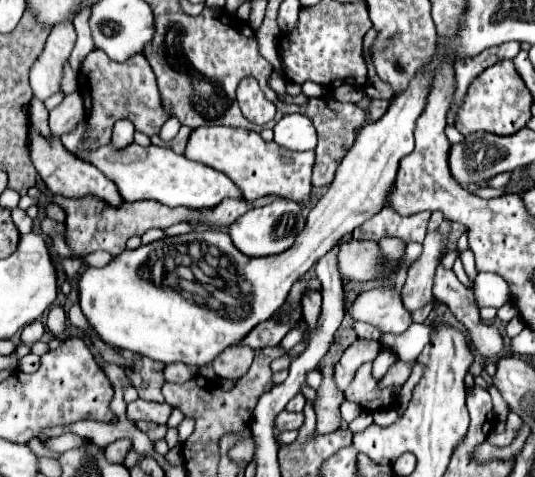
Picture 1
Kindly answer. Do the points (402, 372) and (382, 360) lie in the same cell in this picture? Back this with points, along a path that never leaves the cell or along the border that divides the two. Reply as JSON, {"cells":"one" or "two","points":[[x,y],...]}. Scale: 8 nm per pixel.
{"cells":"two","points":[[379,381],[386,375],[386,372],[388,372],[390,366],[392,366],[392,364],[399,359]]}

